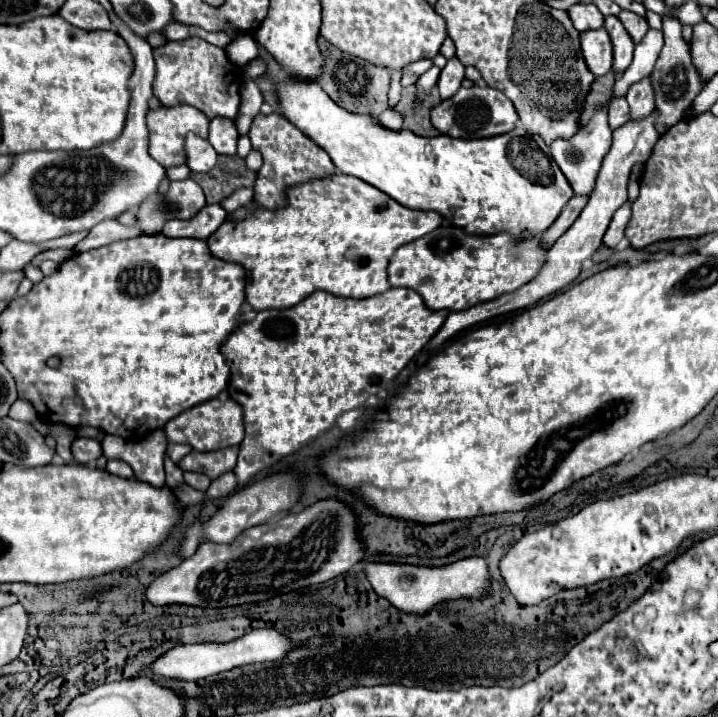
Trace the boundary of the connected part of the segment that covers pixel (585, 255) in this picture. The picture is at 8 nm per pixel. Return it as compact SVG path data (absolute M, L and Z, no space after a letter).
M657 109L653 113L649 113L649 117L643 117L641 121L627 121L625 125L621 125L619 129L613 131L613 147L611 147L611 151L605 155L605 159L601 163L597 185L595 185L585 209L581 211L577 221L549 249L545 265L539 271L539 275L533 281L529 281L527 285L523 285L521 289L517 289L513 293L505 293L505 297L497 297L493 301L487 301L485 305L475 305L473 309L465 309L465 313L449 313L445 325L429 341L427 349L435 349L435 347L443 345L447 339L457 335L459 331L463 331L463 329L467 329L471 325L477 325L481 321L487 321L491 317L511 313L511 311L517 311L517 309L533 307L541 299L557 293L559 289L567 287L569 283L573 283L577 279L583 261L589 259L599 249L601 239L603 239L603 235L605 235L605 231L607 231L607 227L611 223L613 213L627 201L627 181L629 181L629 175L631 175L631 167L635 163L639 163L639 161L641 163L647 161L649 153L653 151L655 141L659 139L659 133L655 129L655 119L657 119Z

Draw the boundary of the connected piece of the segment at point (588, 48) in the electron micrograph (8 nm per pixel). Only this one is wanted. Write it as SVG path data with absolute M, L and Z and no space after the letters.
M591 29L581 33L581 49L587 61L587 67L597 75L605 75L613 67L613 45L609 41L609 33L601 29Z

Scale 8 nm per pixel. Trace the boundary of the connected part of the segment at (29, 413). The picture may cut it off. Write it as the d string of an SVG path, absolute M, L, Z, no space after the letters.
M17 399L17 401L11 405L11 409L9 409L9 417L13 417L13 419L21 419L21 421L27 421L27 423L35 423L35 421L39 421L37 411L35 411L33 407L29 407L27 401L21 401L21 399Z

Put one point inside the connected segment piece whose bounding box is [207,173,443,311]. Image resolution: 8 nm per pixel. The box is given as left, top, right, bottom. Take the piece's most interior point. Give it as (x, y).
(337, 234)

